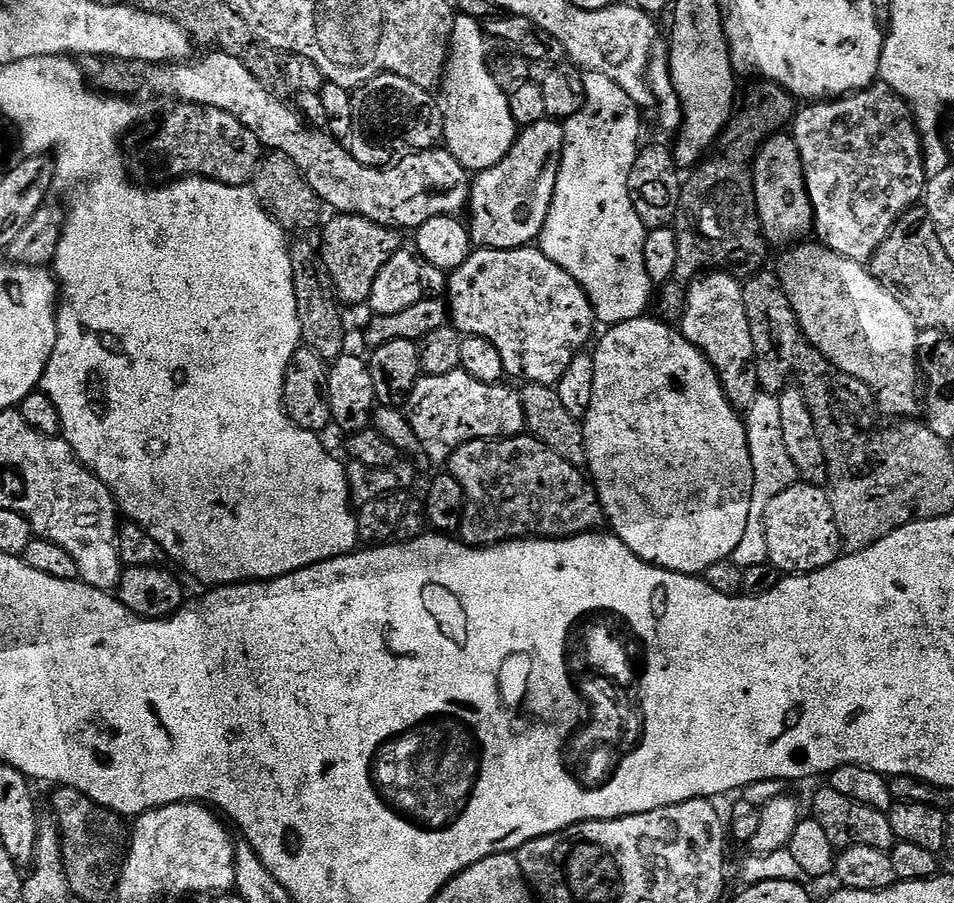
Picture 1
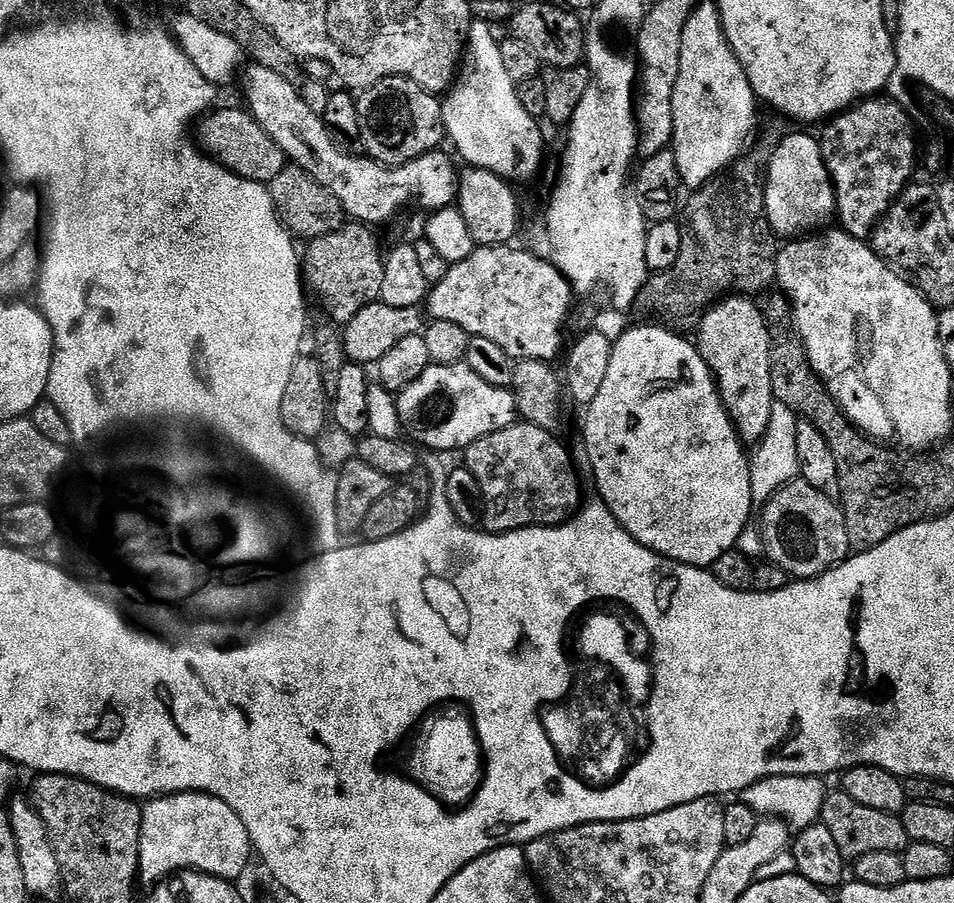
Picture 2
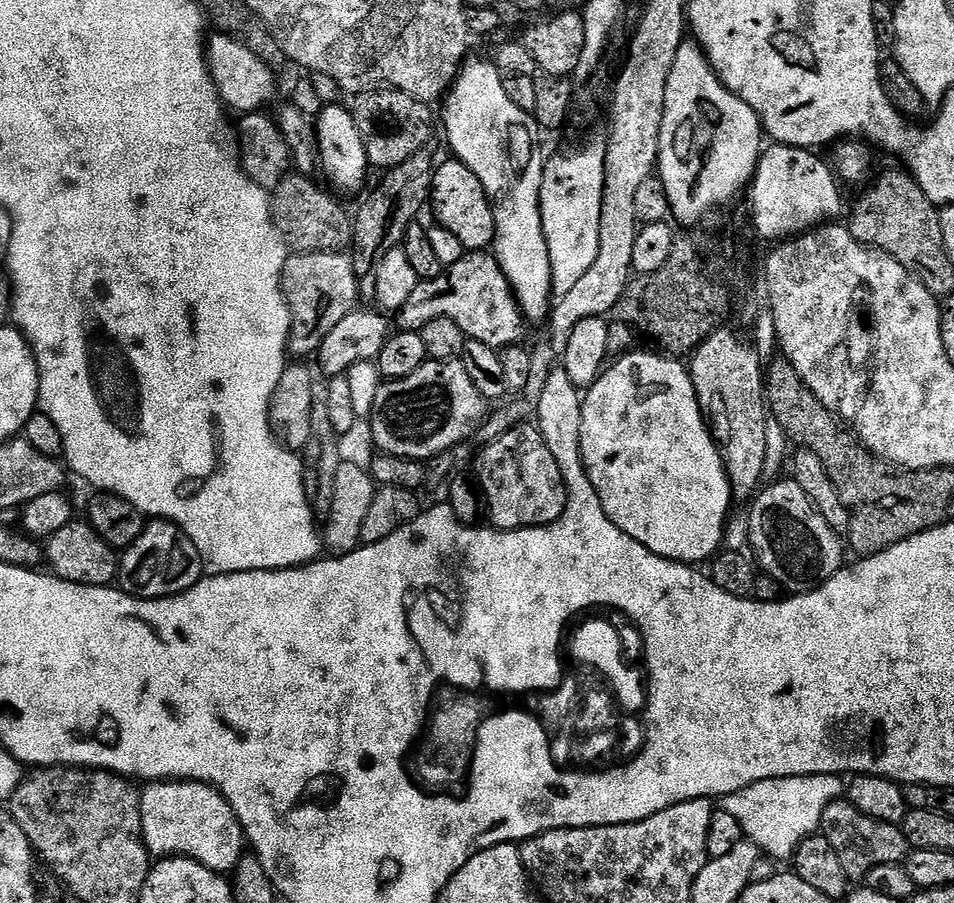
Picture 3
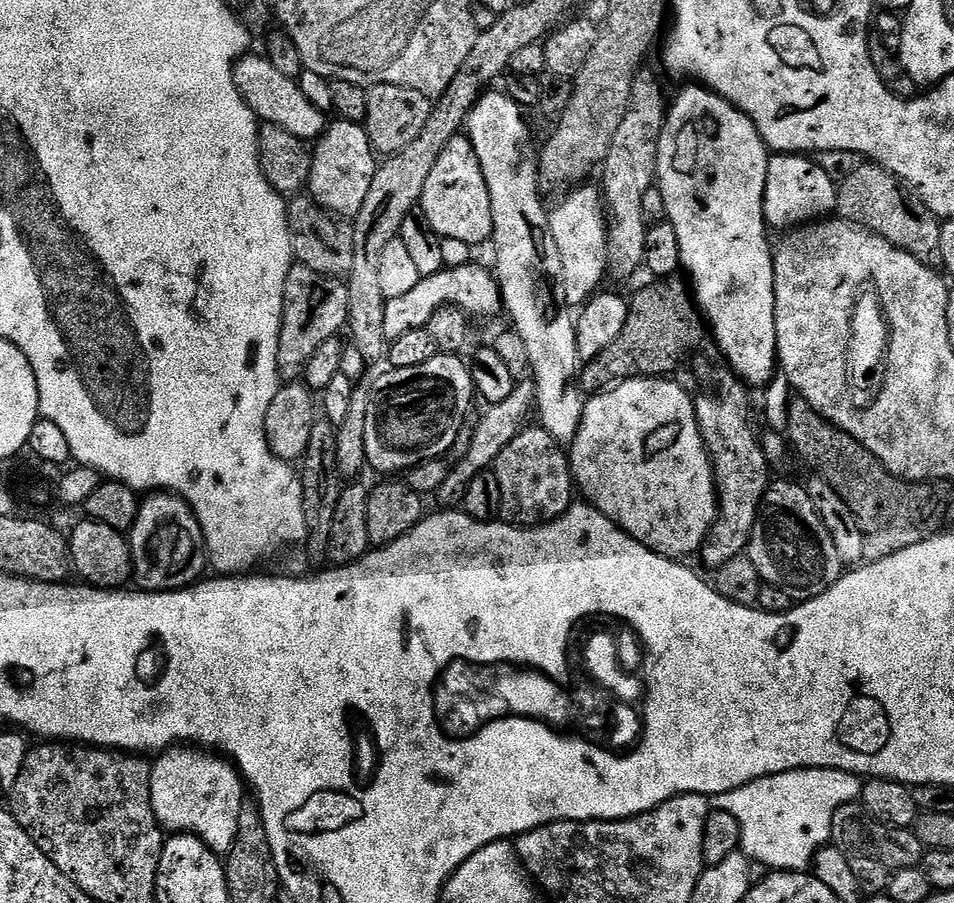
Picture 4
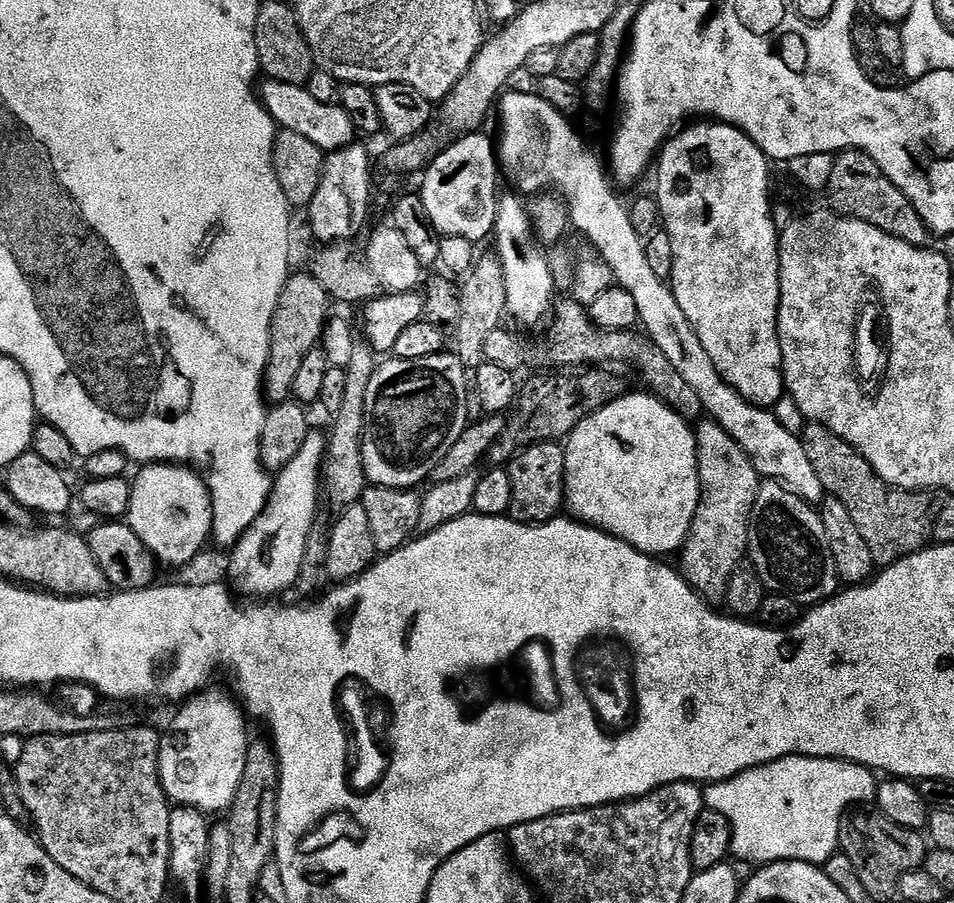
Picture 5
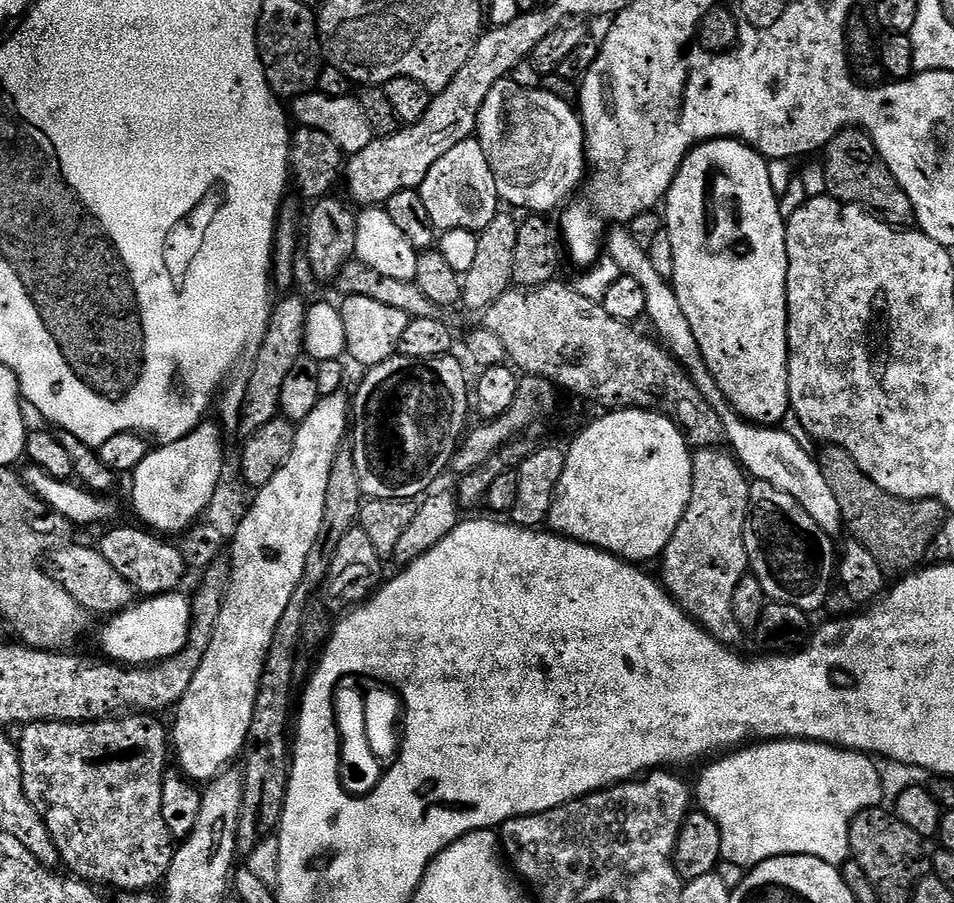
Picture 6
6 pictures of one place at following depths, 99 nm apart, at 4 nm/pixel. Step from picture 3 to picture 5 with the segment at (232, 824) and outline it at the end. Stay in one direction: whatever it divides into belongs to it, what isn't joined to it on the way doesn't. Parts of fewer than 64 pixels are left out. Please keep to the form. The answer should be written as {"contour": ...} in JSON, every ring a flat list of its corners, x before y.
{"contour":[[205,690,183,701,180,713,172,720,172,729,160,741,160,781,173,805,197,811,227,813,238,794,250,737,244,725,245,713,231,695]]}

